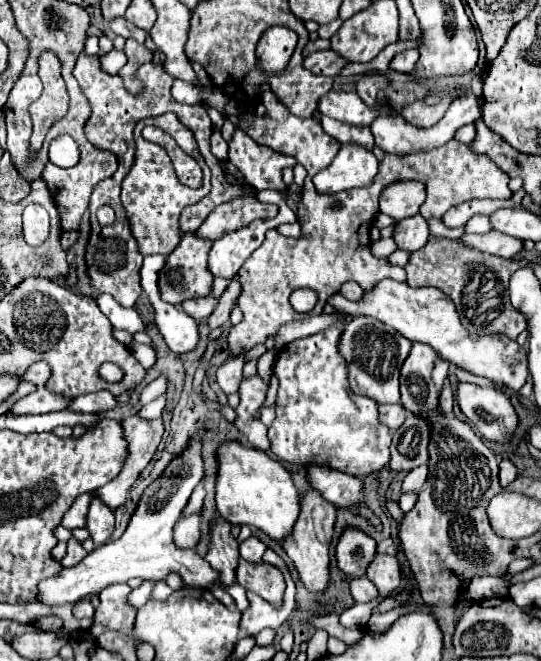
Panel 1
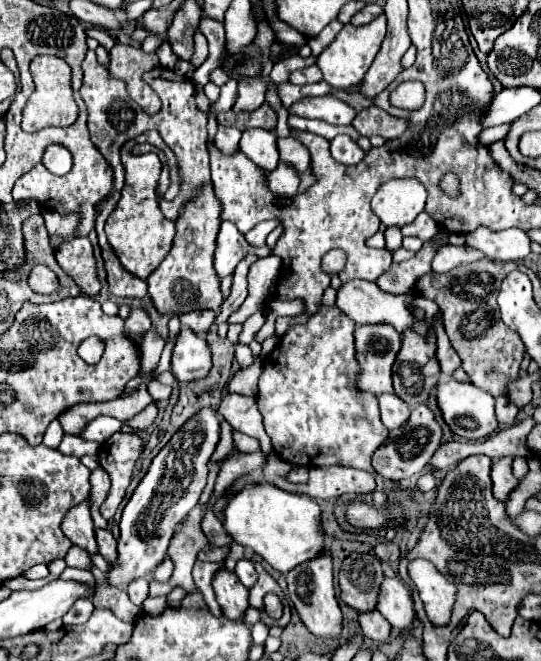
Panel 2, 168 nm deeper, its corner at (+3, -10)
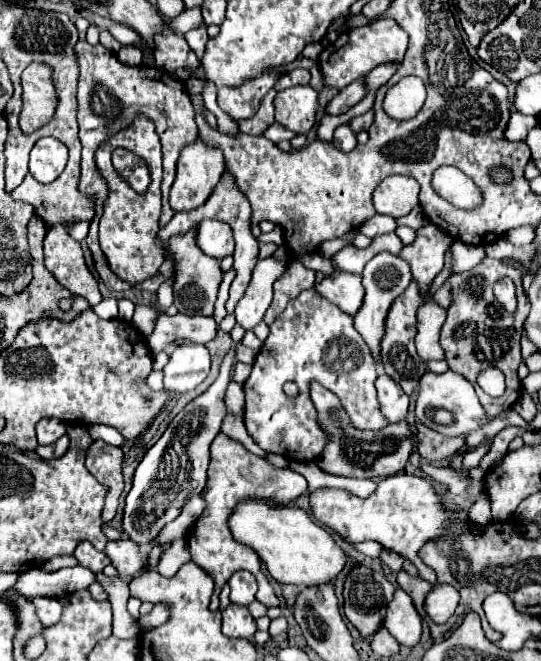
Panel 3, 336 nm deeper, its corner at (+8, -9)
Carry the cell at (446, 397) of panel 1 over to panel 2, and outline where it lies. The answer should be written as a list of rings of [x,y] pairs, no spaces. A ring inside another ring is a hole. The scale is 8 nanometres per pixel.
[[[420,404],[412,408],[410,418],[400,428],[392,430],[390,436],[376,448],[376,452],[372,454],[372,466],[380,476],[388,480],[404,480],[414,474],[420,474],[420,470],[424,470],[432,454],[438,450],[440,438],[442,438],[442,428],[436,422],[434,412],[426,404]]]

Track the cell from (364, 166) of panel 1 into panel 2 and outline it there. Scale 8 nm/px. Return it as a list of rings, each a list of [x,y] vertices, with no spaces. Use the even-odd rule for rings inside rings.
[[[346,134],[336,136],[330,142],[330,152],[334,156],[334,160],[346,164],[346,166],[354,166],[356,162],[360,162],[364,158],[364,150]]]

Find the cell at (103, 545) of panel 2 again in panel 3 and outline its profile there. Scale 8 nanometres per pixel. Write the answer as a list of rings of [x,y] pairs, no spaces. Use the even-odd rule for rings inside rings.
[[[121,535],[121,539],[107,543],[105,555],[111,559],[121,577],[135,577],[145,567],[147,549],[135,545],[131,539]]]

